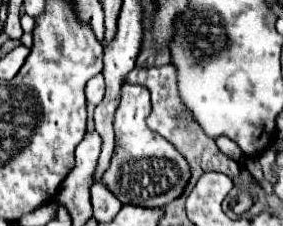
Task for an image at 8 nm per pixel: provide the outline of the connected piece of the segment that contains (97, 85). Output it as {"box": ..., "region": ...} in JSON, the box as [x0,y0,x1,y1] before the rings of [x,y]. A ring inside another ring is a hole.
{"box":[85,74,105,104],"region":[[[97,74],[93,76],[87,86],[85,86],[85,94],[87,94],[87,102],[91,104],[99,104],[103,94],[105,94],[105,80],[103,80],[103,74]]]}

